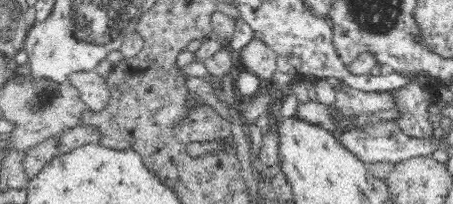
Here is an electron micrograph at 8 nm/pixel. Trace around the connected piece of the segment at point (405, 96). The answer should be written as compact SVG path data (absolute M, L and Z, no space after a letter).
M409 84L407 87L394 90L394 96L396 99L395 105L397 109L403 113L403 117L395 121L401 131L403 131L405 135L414 138L430 139L434 131L434 125L433 117L430 116L427 109L429 109L429 105L435 101L433 87Z

